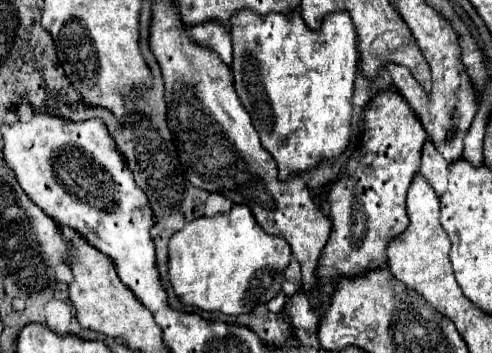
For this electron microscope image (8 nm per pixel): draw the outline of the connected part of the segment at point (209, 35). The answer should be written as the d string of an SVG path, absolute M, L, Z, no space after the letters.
M204 20L200 24L192 24L188 30L194 42L210 46L226 64L232 62L232 44L228 40L228 32L220 22Z

